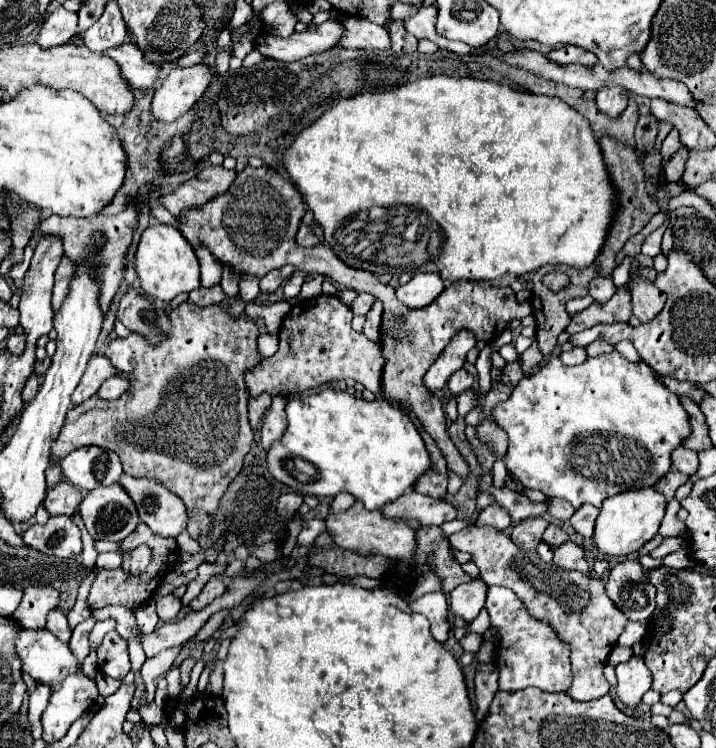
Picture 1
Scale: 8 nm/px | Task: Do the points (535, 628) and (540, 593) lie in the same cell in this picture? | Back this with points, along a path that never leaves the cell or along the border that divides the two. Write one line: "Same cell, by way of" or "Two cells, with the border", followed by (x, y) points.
Two cells, with the border (513, 590), (513, 593), (525, 604), (526, 610), (534, 618), (544, 619), (546, 622), (549, 622), (561, 639)

